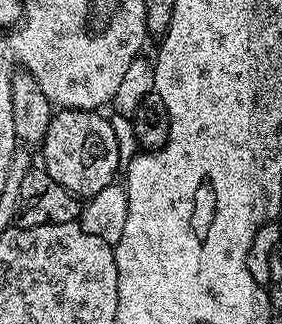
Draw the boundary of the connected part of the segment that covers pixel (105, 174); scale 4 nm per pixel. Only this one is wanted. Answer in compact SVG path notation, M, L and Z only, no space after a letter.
M57 110L49 121L49 128L46 129L42 151L44 151L43 169L48 171L50 177L62 189L68 190L72 196L79 197L84 201L102 193L102 189L106 189L110 184L117 182L118 172L122 167L122 159L120 163L120 143L116 140L116 131L112 128L111 121L100 111Z

